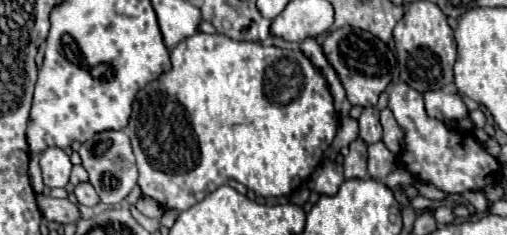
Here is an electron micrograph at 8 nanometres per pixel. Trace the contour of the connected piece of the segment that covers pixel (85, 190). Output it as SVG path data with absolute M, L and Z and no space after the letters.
M89 182L77 184L75 186L75 196L77 196L77 202L85 204L85 206L95 206L99 202L99 196L97 196L95 188Z

